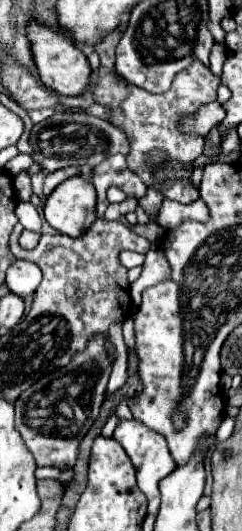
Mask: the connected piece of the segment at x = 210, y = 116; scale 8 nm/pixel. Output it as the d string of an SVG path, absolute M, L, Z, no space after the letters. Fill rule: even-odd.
M213 101L213 103L207 103L205 107L201 107L199 115L193 115L189 121L185 121L185 123L181 125L181 129L183 129L183 131L195 131L195 129L197 129L197 133L201 133L201 135L205 137L205 135L207 135L215 125L219 125L223 119L225 119L225 109L223 109L223 105L221 105L219 101Z

